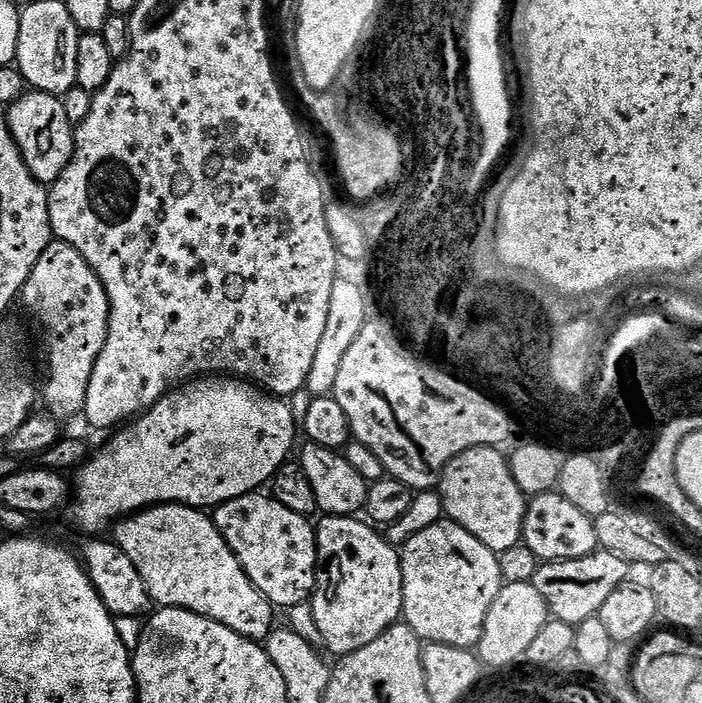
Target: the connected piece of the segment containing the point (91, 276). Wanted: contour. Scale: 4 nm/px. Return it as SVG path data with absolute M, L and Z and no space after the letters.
M53 239L46 250L42 250L38 266L34 266L30 278L24 283L22 304L23 300L29 314L40 323L44 331L44 348L48 351L48 381L42 384L43 407L62 422L67 422L71 416L79 417L84 410L90 374L94 374L94 362L98 362L98 354L102 354L108 337L110 302L106 298L106 290L98 274L94 274L90 262L86 262L86 258L82 258L74 246Z

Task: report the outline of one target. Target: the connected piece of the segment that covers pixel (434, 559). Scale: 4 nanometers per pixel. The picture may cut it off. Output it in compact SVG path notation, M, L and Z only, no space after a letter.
M447 518L430 526L430 530L422 530L422 534L414 534L414 538L410 538L399 549L399 553L404 587L403 623L408 624L421 641L429 644L475 649L482 638L486 614L490 614L494 598L498 598L505 586L499 555L478 542L474 534Z

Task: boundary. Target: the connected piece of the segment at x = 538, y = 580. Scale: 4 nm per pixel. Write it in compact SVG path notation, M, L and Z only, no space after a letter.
M597 550L586 558L541 563L531 583L538 590L538 594L546 598L548 611L555 619L575 626L599 614L602 602L606 602L606 598L610 598L614 590L627 583L629 572L632 572L631 565L618 558L618 554Z

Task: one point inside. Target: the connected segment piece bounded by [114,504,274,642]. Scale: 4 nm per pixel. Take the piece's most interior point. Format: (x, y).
(185, 562)

